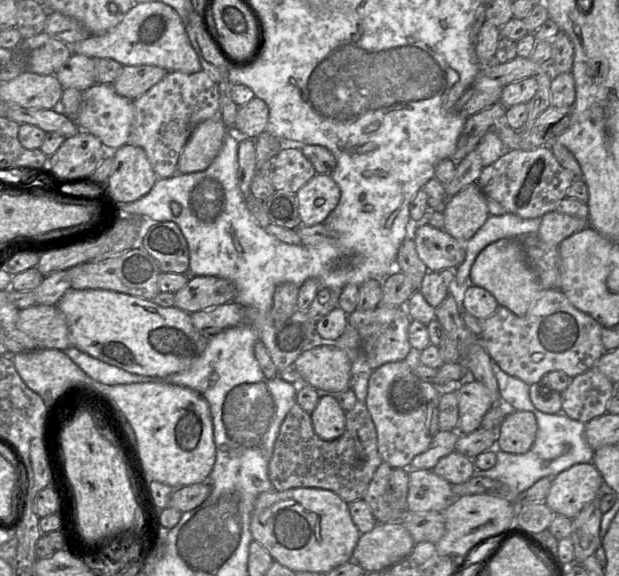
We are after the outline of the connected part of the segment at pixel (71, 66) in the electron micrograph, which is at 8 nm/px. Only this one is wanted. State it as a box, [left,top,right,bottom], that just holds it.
[55,53,96,91]

